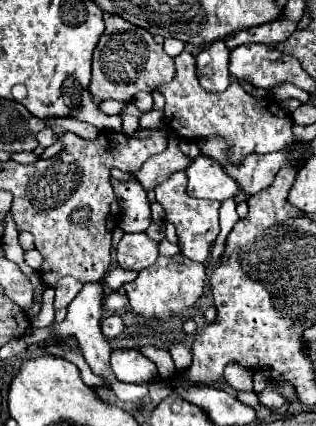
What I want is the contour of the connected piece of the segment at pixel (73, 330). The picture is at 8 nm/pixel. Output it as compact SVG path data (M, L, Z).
M91 281L91 283L85 283L83 289L79 291L79 295L71 301L69 305L69 311L67 311L67 317L65 321L61 323L53 323L51 327L47 329L35 329L31 327L23 339L31 345L31 343L37 343L37 341L45 341L45 339L65 339L65 337L75 337L79 341L79 347L81 347L81 353L85 355L85 361L87 365L93 369L95 375L101 375L107 383L111 383L111 391L117 395L119 401L129 401L131 397L147 397L149 389L147 385L127 385L127 383L119 383L111 371L111 365L109 365L109 355L111 355L111 345L107 343L105 335L101 333L101 327L99 327L99 321L103 317L103 293L105 293L105 285L101 281Z

